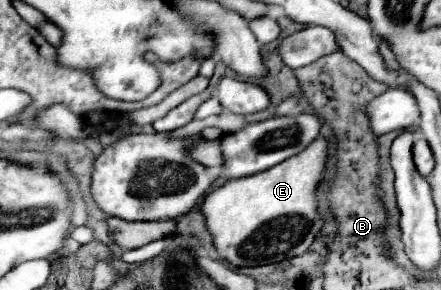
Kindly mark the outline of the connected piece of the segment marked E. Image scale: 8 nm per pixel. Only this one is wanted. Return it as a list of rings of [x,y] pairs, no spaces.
[[[318,137],[304,151],[274,165],[272,169],[266,169],[266,171],[250,175],[250,177],[230,179],[222,187],[208,193],[204,199],[202,211],[206,215],[206,225],[208,225],[210,233],[214,235],[214,245],[216,245],[218,253],[234,267],[278,263],[278,261],[292,259],[296,255],[306,253],[324,225],[324,221],[320,219],[318,187],[324,181],[326,159],[328,159],[328,139]]]

